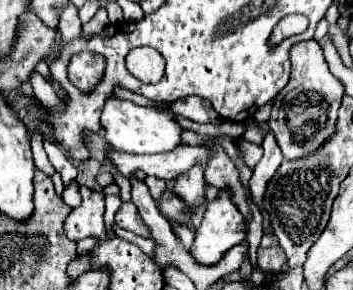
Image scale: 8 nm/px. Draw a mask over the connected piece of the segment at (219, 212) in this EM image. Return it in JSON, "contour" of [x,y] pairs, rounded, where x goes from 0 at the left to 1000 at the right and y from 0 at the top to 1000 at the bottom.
{"contour":[[[623,659],[623,679],[612,693],[595,693],[589,714],[584,714],[572,776],[555,790],[555,810],[550,810],[550,838],[538,852],[538,872],[544,872],[544,886],[567,914],[612,914],[635,886],[635,872],[646,859],[657,859],[663,845],[686,838],[691,817],[697,817],[697,769],[691,769],[686,734],[657,700],[652,666],[646,659]]]}

